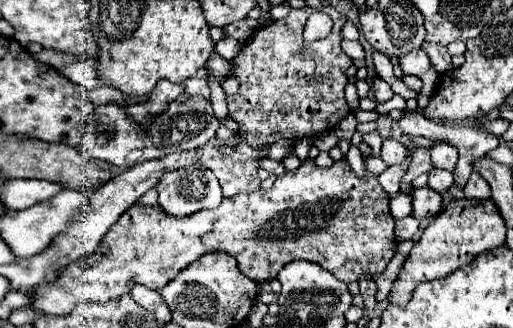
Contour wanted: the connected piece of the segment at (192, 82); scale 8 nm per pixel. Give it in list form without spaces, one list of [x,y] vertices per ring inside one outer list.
[[[191,77],[191,79],[187,81],[185,91],[187,91],[189,95],[203,95],[205,99],[209,99],[209,93],[211,93],[207,81],[205,81],[205,79],[197,79],[197,77]]]

